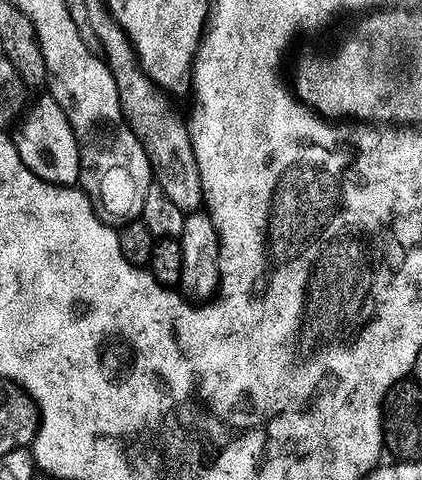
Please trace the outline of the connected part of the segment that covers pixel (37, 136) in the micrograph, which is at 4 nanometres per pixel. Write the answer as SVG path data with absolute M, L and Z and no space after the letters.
M43 95L43 98L34 105L35 102L30 106L22 122L23 130L20 131L19 137L17 136L19 154L25 167L29 167L33 175L51 185L78 186L81 175L79 140L65 111L61 111L59 104L50 95Z

